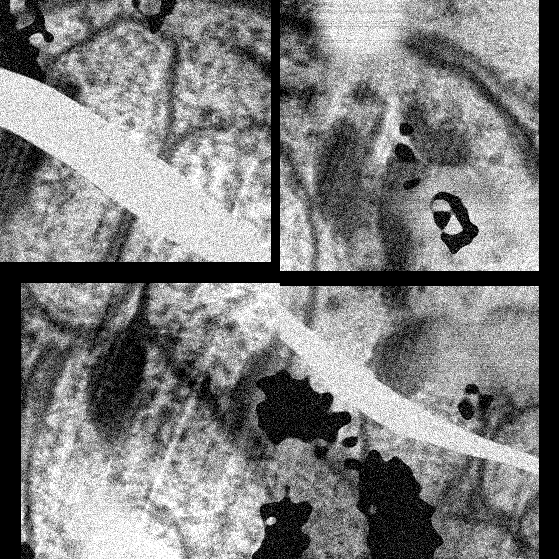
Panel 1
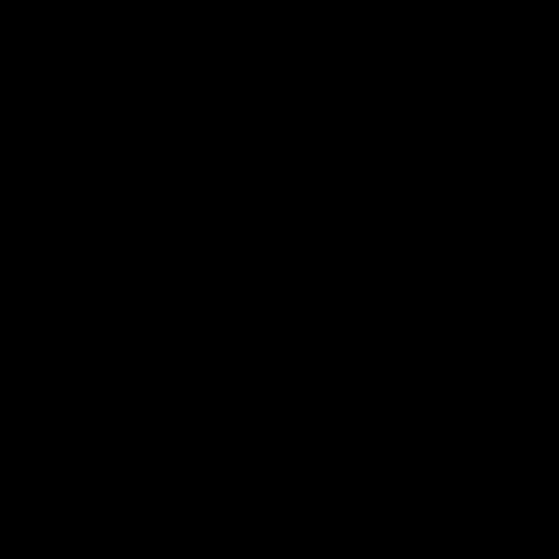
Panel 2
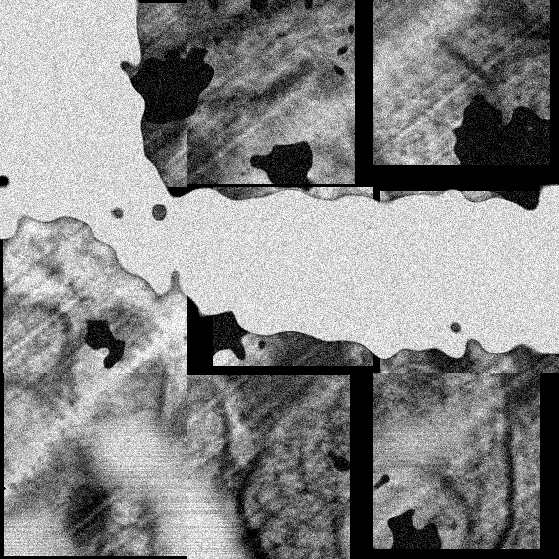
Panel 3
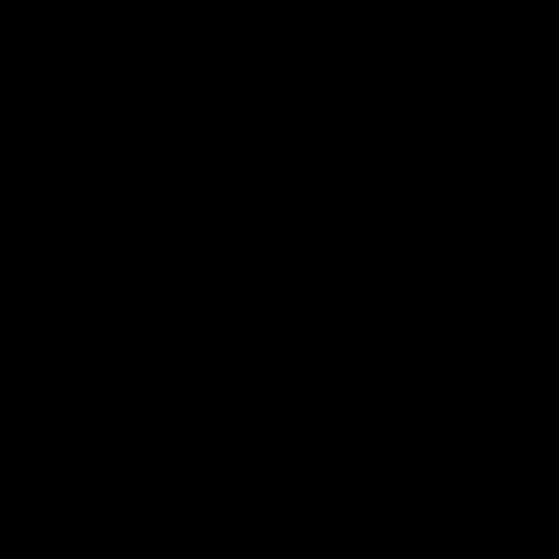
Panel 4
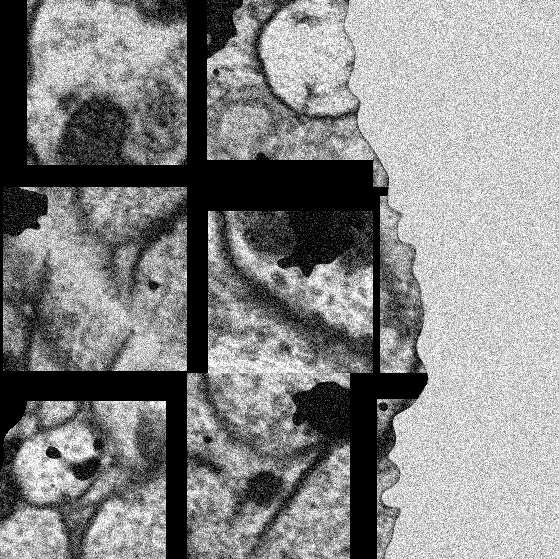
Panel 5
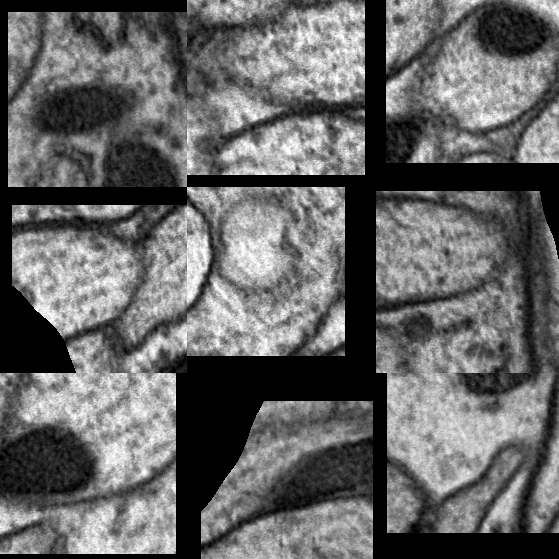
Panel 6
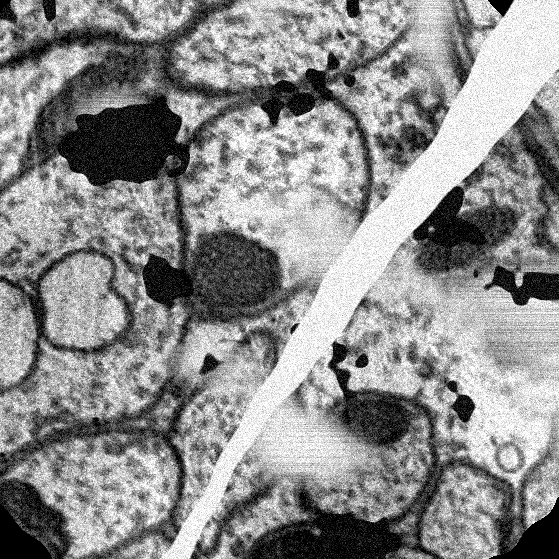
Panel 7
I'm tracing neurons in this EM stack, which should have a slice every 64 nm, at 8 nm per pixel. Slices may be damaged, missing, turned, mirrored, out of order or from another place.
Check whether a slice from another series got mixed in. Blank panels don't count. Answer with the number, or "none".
none

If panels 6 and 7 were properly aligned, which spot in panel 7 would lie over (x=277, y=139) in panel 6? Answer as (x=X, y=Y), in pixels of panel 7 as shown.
(x=221, y=138)

